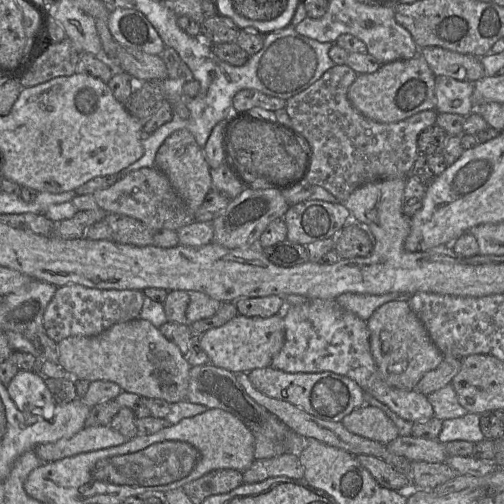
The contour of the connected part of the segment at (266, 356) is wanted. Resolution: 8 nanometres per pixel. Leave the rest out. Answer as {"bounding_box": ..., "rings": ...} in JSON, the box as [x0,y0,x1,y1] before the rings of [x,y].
{"bounding_box":[201,314,285,374],"rings":[[[281,314],[268,318],[237,315],[226,324],[204,332],[201,347],[209,356],[209,364],[240,374],[270,366],[274,356],[282,349],[284,341],[285,325]]]}

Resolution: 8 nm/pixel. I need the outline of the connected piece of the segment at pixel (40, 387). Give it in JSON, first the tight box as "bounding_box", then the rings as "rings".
{"bounding_box":[6,370,57,421],"rings":[[[19,370],[6,388],[19,411],[43,416],[43,421],[51,420],[57,402],[42,374]]]}

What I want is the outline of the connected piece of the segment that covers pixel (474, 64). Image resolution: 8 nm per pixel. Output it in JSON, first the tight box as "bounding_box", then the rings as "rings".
{"bounding_box":[418,47,485,83],"rings":[[[425,47],[418,55],[424,58],[435,76],[448,76],[475,83],[485,76],[481,57],[458,53],[440,47]]]}

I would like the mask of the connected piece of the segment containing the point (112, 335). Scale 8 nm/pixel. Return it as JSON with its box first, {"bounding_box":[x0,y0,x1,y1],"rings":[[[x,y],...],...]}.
{"bounding_box":[58,317,191,404],"rings":[[[141,317],[112,325],[95,336],[70,336],[58,342],[58,364],[68,376],[88,381],[105,380],[118,384],[123,391],[149,399],[163,399],[170,404],[186,400],[191,364],[176,344],[169,341],[148,320]]]}

